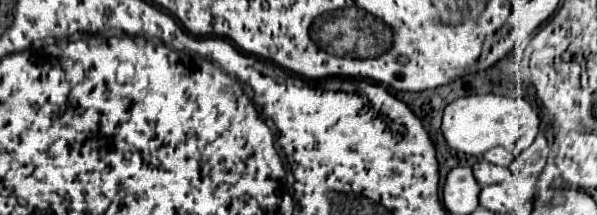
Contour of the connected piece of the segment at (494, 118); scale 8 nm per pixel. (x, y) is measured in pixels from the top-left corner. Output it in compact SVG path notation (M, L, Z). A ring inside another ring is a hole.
M474 94L458 98L444 108L442 118L442 134L448 146L472 156L482 156L486 150L502 146L511 150L516 157L531 146L538 134L538 128L540 118L528 102L498 94Z

